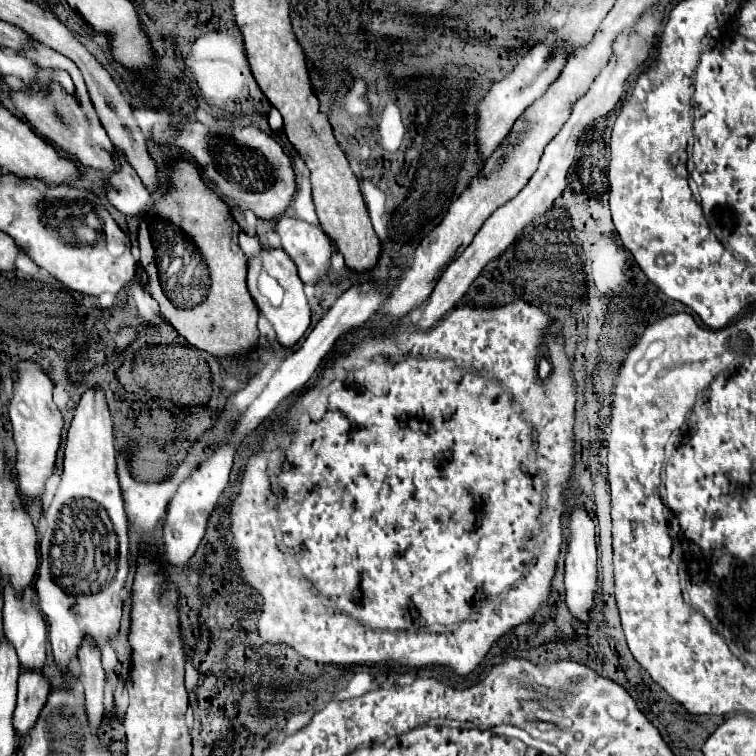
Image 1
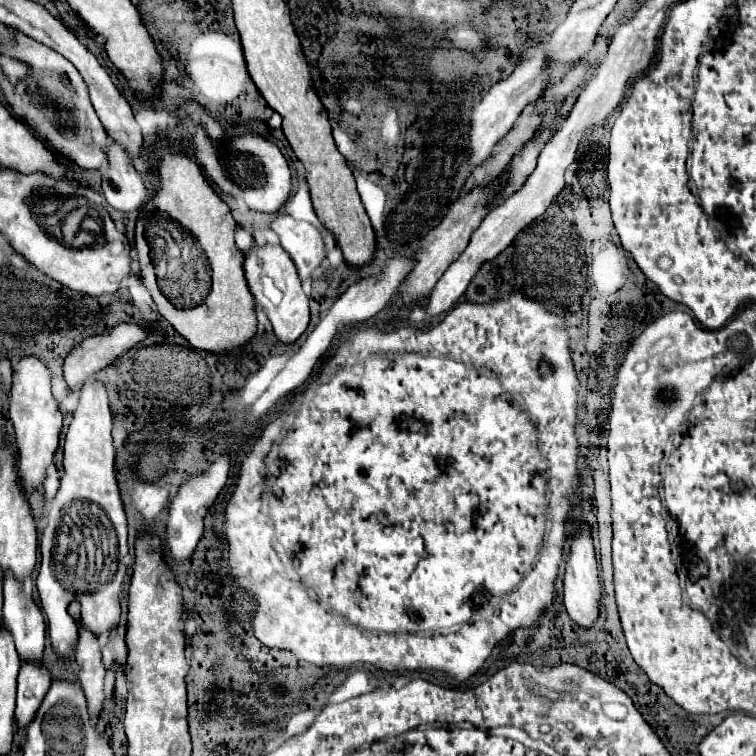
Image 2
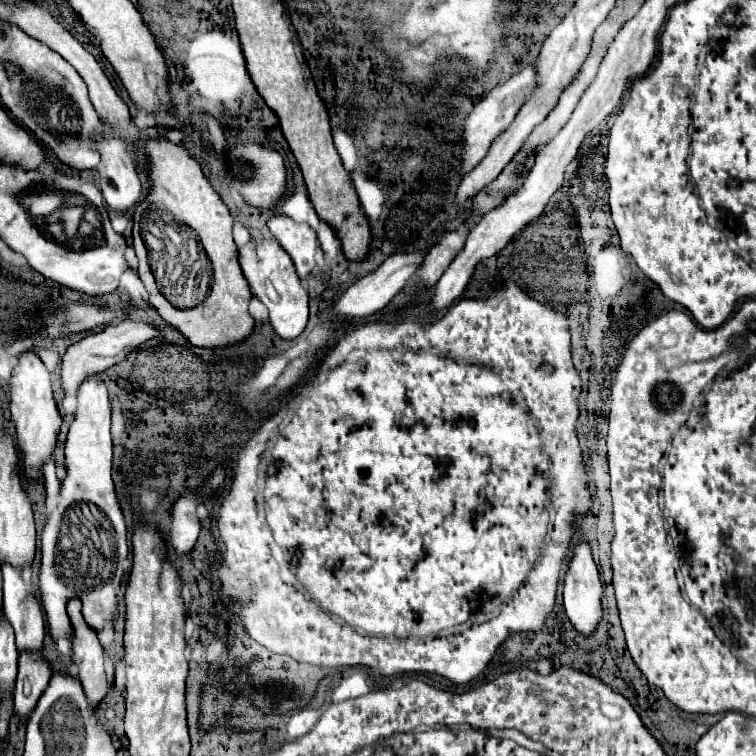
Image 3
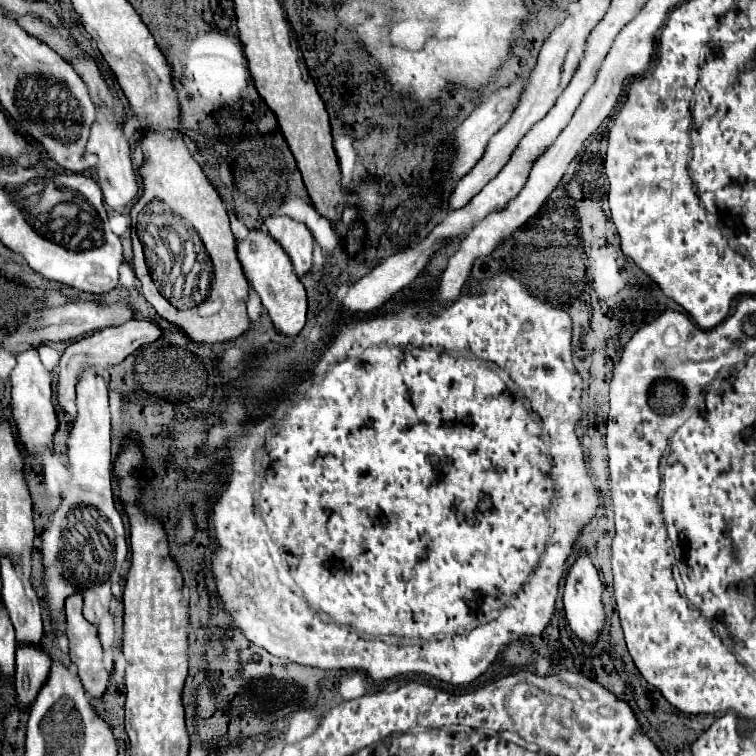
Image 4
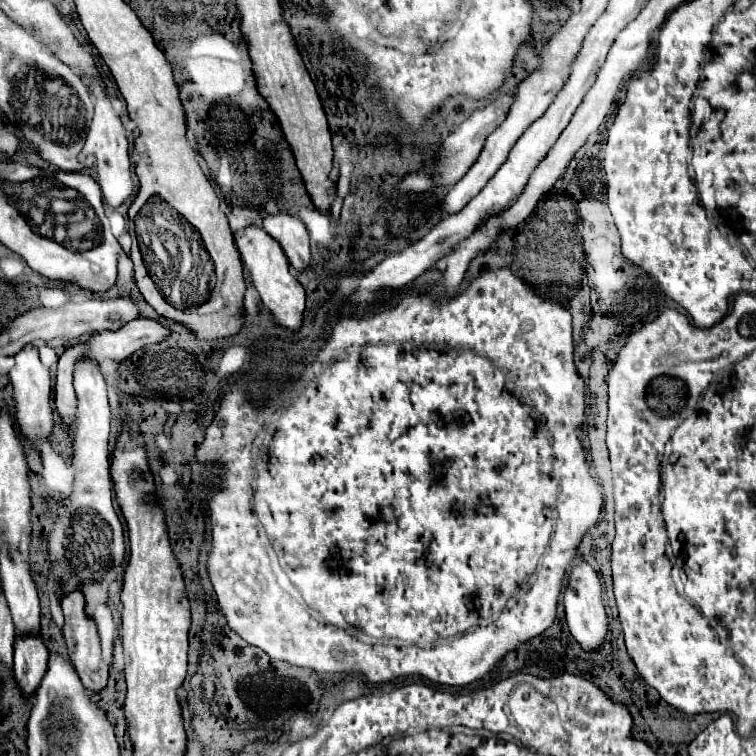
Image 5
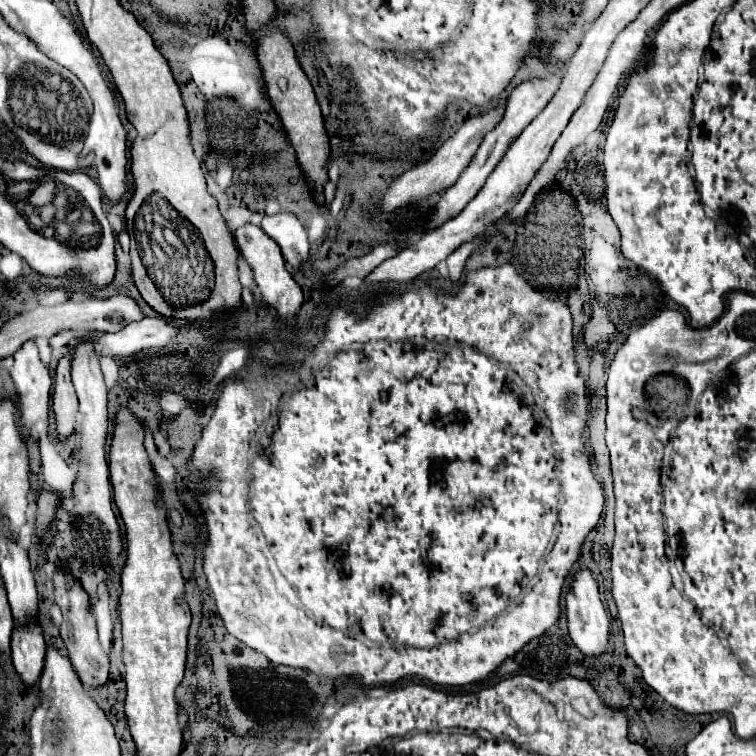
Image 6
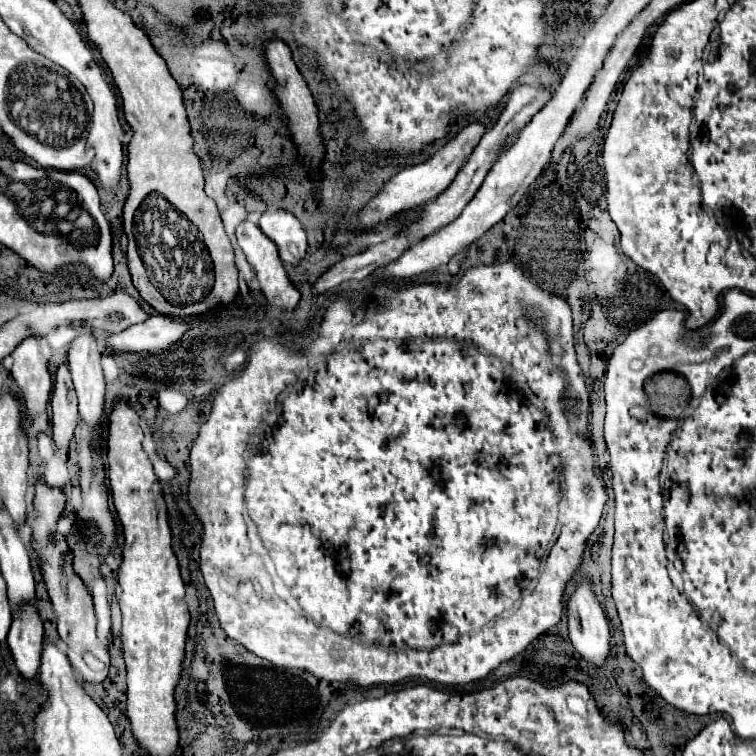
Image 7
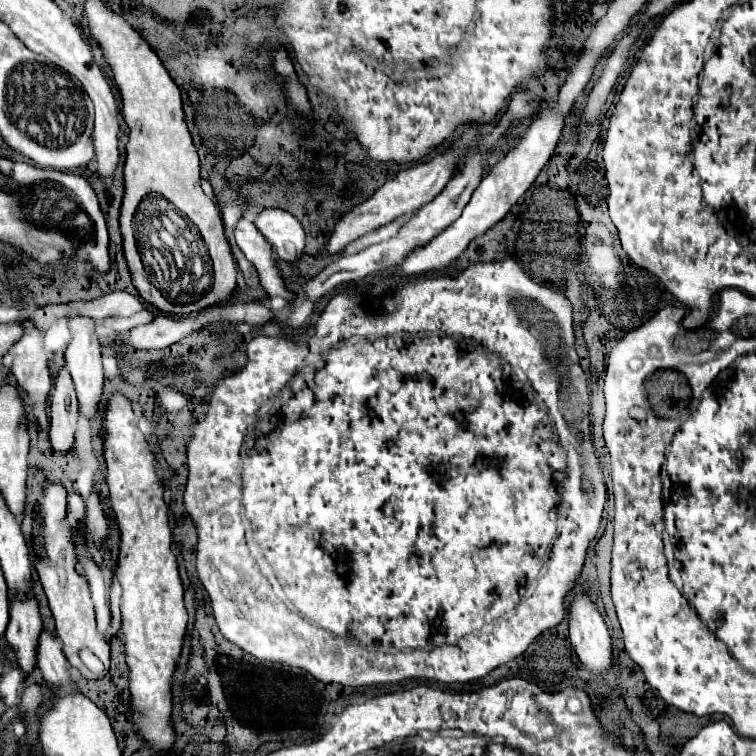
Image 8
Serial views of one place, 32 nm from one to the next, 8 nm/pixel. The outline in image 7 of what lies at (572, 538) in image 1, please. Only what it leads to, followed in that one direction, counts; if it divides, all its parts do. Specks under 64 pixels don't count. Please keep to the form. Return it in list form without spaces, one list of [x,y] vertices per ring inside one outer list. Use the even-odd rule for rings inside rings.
[[[584,578],[578,584],[578,590],[568,600],[568,628],[570,628],[570,642],[576,648],[576,652],[588,662],[592,668],[604,668],[606,658],[610,654],[610,630],[608,630],[608,618],[604,610],[600,608],[600,602],[596,600],[592,592],[592,584],[588,578]]]

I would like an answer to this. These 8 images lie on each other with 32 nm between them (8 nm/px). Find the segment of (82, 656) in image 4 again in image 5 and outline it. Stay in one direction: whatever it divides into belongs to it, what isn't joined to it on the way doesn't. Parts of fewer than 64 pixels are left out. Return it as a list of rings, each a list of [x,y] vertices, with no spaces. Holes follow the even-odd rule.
[[[72,590],[72,592],[64,592],[60,596],[60,606],[64,612],[64,626],[62,626],[62,636],[66,640],[68,646],[68,656],[70,662],[74,664],[82,684],[90,690],[102,690],[108,682],[108,666],[102,660],[102,650],[100,650],[100,640],[98,640],[98,632],[96,632],[96,622],[92,618],[88,618],[86,614],[86,598],[82,594],[82,590]]]

